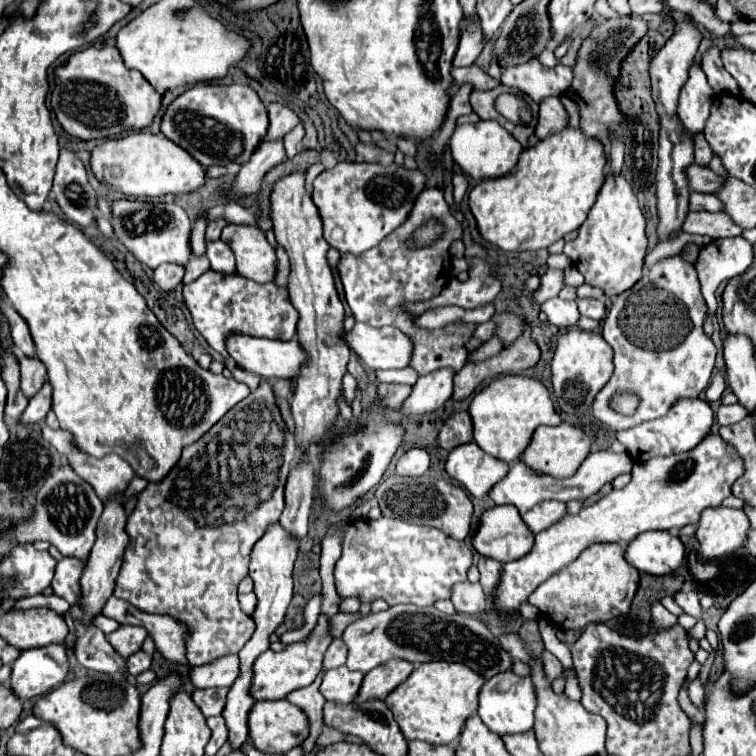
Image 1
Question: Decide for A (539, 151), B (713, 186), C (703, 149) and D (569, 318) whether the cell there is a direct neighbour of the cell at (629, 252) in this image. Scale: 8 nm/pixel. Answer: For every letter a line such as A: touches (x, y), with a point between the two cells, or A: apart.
A: touches (595, 200)
B: apart
C: apart
D: apart

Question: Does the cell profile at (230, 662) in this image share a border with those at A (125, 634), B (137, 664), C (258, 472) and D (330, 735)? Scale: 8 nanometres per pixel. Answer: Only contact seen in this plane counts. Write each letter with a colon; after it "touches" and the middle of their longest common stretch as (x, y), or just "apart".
A: apart
B: apart
C: touches (215, 658)
D: apart

